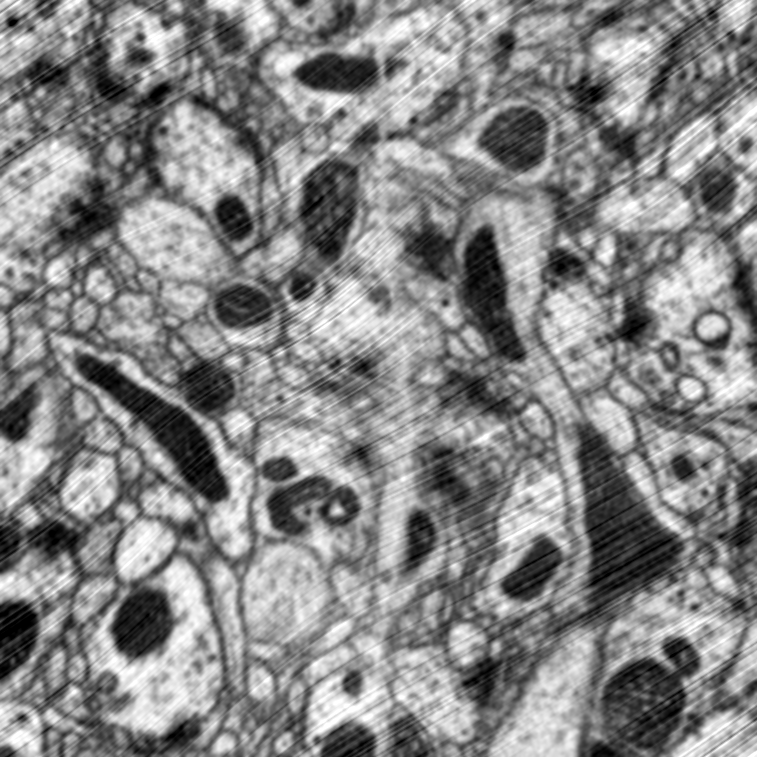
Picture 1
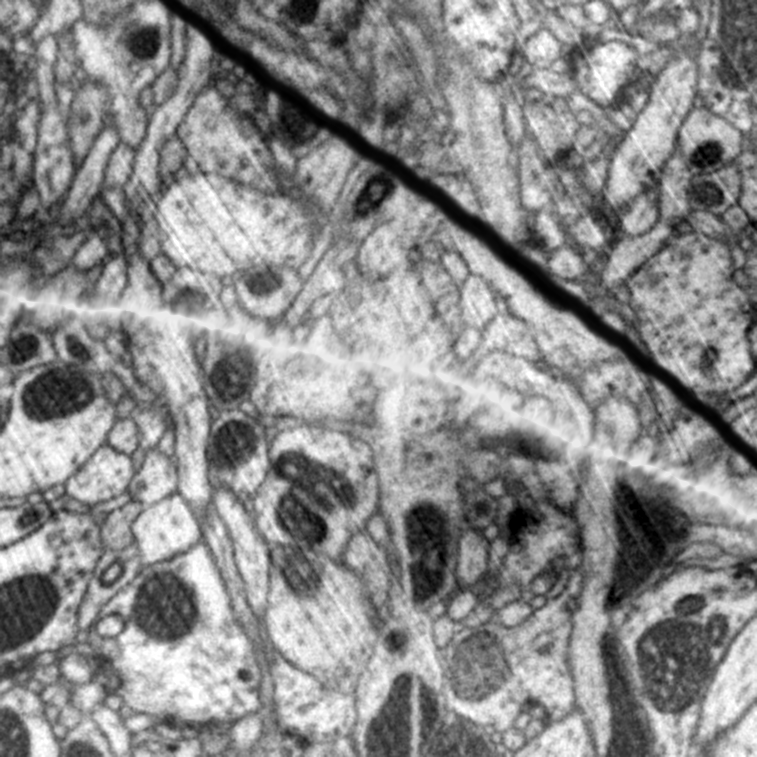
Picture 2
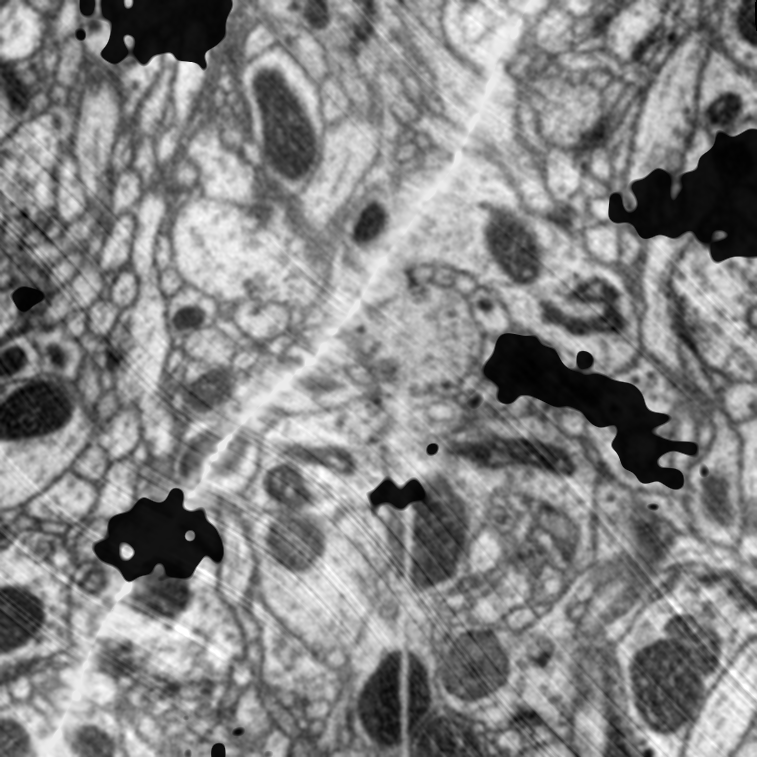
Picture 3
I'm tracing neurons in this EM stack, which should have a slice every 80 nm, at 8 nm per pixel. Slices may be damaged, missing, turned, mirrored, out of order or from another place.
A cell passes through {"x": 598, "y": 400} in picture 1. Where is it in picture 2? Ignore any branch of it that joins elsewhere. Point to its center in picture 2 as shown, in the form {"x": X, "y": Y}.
{"x": 618, "y": 426}

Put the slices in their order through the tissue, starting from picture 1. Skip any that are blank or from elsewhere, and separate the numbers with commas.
1, 2, 3

